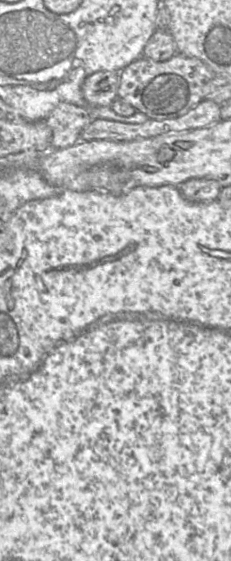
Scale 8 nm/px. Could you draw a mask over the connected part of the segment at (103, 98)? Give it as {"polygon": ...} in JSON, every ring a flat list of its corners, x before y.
{"polygon":[[98,71,89,75,82,86,82,93,91,107,111,106,117,98,120,73]]}

